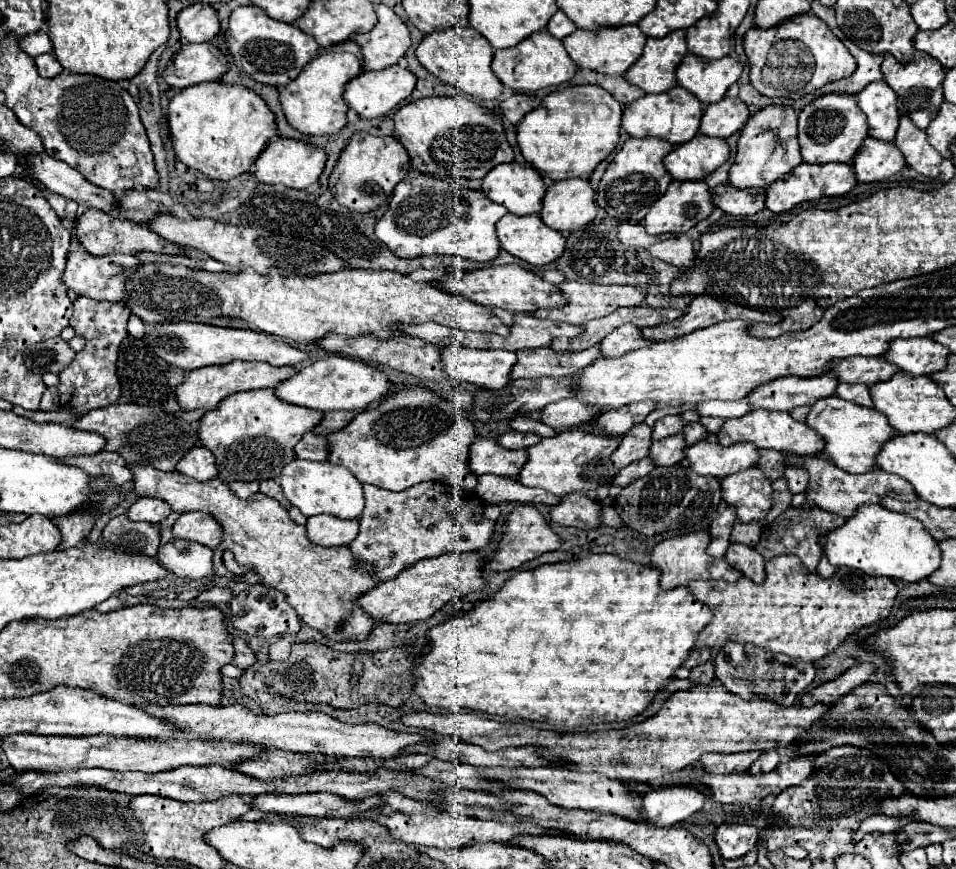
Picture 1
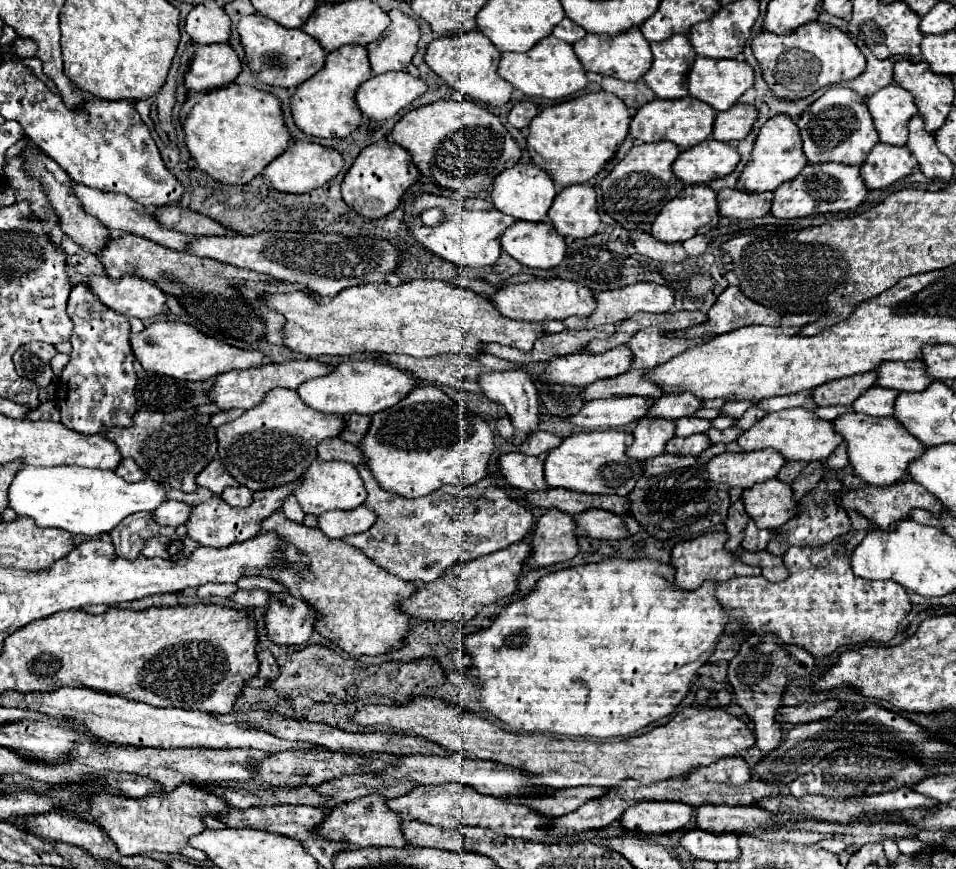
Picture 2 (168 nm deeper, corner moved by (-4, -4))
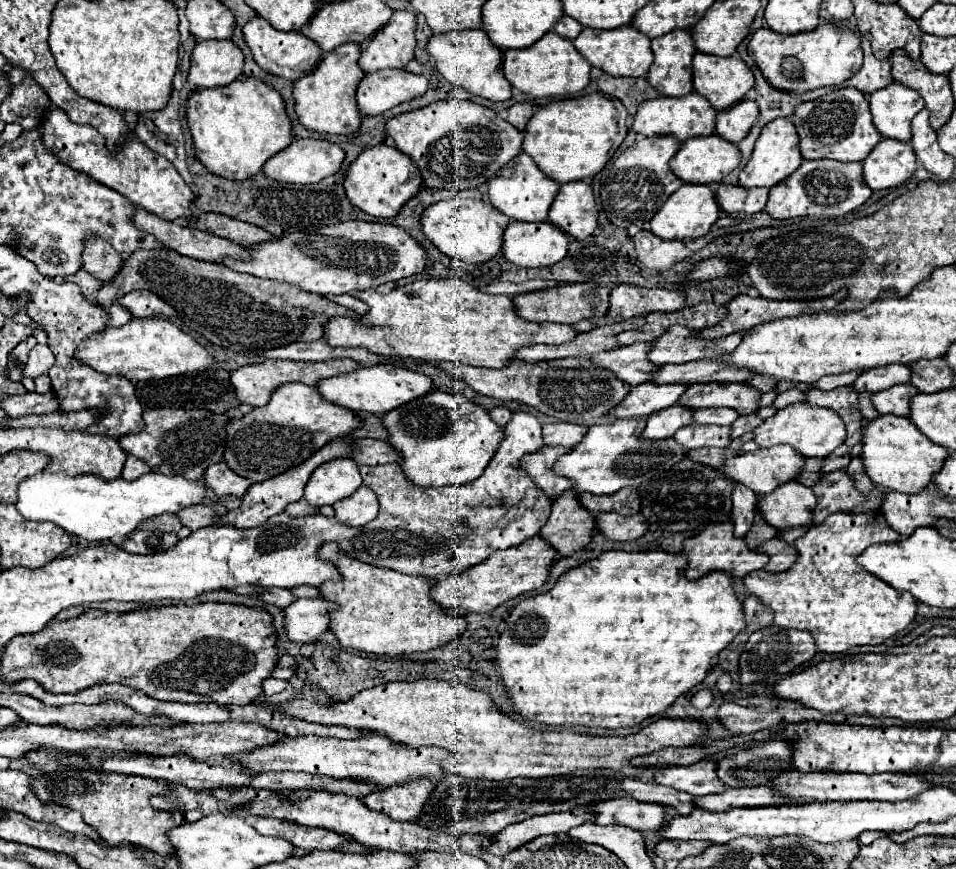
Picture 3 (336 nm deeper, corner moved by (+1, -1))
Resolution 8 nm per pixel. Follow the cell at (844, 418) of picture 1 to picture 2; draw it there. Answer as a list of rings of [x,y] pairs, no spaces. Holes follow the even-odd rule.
[[[844,414],[838,420],[834,420],[836,432],[840,432],[848,444],[850,464],[856,470],[856,474],[874,486],[892,486],[898,482],[906,482],[908,478],[908,466],[918,460],[926,446],[918,438],[914,438],[896,418],[870,418],[866,414]]]

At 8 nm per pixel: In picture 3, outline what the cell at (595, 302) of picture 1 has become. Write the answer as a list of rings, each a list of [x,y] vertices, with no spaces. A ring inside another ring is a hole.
[[[615,285],[609,297],[609,313],[599,321],[601,325],[619,323],[637,315],[647,315],[653,311],[677,311],[685,305],[685,295],[681,291],[669,289],[647,289],[639,285]]]

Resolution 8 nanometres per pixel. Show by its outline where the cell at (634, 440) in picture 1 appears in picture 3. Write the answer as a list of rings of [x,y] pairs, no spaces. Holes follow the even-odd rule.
[[[673,405],[669,409],[661,409],[657,413],[651,413],[647,417],[647,425],[643,429],[643,437],[651,441],[661,441],[673,437],[673,433],[685,425],[693,423],[691,421],[691,409]]]

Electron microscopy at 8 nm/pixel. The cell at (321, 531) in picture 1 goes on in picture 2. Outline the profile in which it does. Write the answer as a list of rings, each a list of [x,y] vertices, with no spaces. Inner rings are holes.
[[[362,504],[354,510],[324,512],[322,516],[318,516],[318,520],[320,520],[320,530],[328,538],[344,538],[350,534],[366,532],[376,522],[376,514]]]

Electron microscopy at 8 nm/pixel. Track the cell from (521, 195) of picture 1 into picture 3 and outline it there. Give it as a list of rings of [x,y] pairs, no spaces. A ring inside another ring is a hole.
[[[523,151],[513,161],[509,161],[495,177],[491,177],[487,187],[491,205],[513,221],[545,221],[549,205],[553,203],[553,197],[559,191],[559,183],[543,175],[535,161]]]

